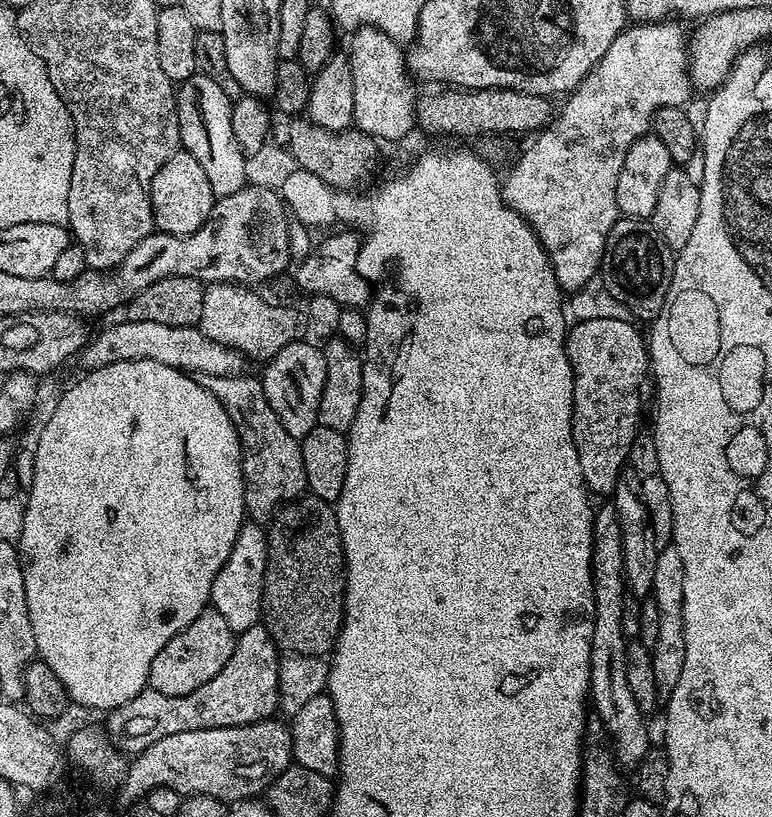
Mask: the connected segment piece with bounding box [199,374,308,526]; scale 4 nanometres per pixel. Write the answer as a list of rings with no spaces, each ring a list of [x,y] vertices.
[[[248,375],[200,376],[199,381],[218,402],[222,402],[222,410],[226,410],[230,422],[234,422],[242,456],[244,511],[249,521],[264,526],[285,504],[305,495],[308,483],[302,466],[300,441],[286,434],[278,414],[274,414],[266,398],[263,383]]]

